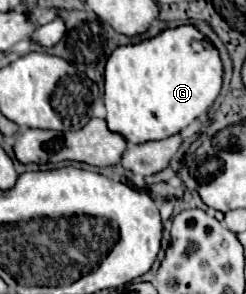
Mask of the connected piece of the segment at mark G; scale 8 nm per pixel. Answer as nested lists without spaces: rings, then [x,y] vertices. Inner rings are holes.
[[[179,26],[167,30],[153,40],[145,40],[133,46],[119,46],[113,50],[105,64],[105,108],[107,128],[121,134],[131,144],[143,144],[151,140],[165,140],[179,134],[185,126],[195,122],[201,114],[205,116],[209,106],[215,102],[223,82],[223,66],[213,44],[197,32],[195,26]]]

